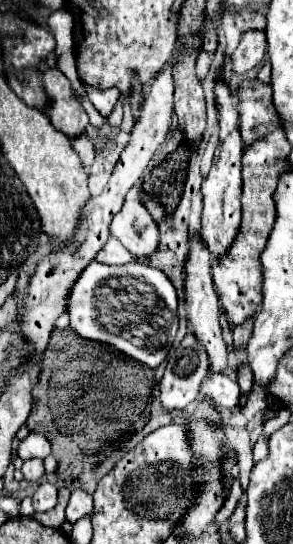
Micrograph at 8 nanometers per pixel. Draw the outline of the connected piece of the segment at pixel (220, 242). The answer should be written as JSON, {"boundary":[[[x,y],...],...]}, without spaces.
{"boundary":[[[220,75],[220,83],[216,87],[216,105],[218,105],[218,119],[220,119],[220,145],[216,149],[212,169],[208,173],[208,179],[202,183],[202,195],[204,195],[204,213],[202,213],[202,229],[200,237],[206,249],[214,259],[222,259],[234,237],[240,229],[240,169],[242,169],[242,141],[238,141],[238,109],[234,109],[234,99],[230,95],[228,85],[224,83],[224,77]]]}

